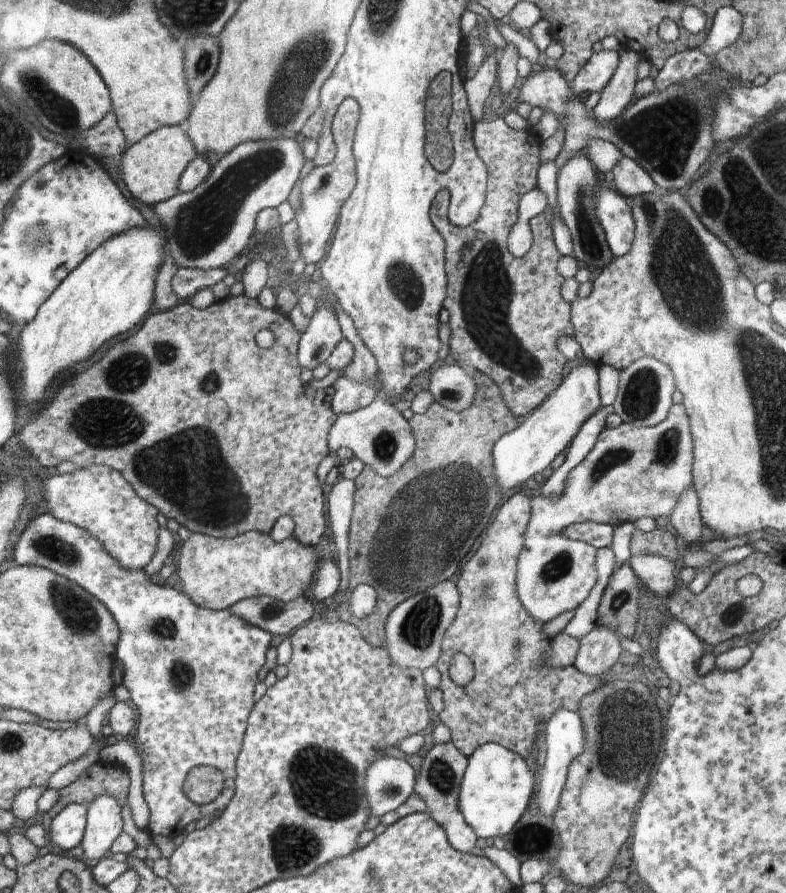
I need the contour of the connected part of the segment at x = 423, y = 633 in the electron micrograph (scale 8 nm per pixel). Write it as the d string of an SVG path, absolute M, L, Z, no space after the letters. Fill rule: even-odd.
M446 580L430 590L420 591L404 600L390 612L385 625L385 645L392 666L416 668L424 671L436 665L440 658L442 638L446 628L454 622L459 610L460 594L457 584Z

